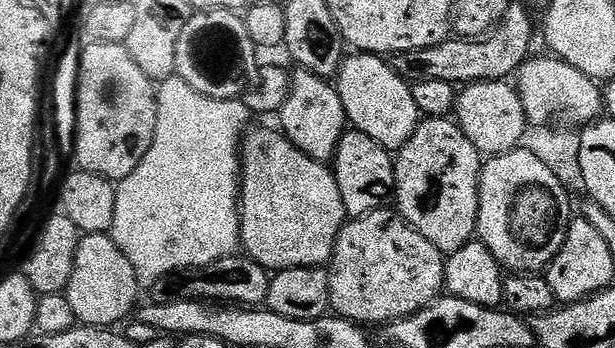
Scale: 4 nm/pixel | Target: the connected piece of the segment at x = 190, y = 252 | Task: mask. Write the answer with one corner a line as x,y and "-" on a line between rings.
173,75
168,80
158,85
155,97
157,98
157,130
153,134
153,146
141,158
137,170
129,174
125,179
115,184
115,209
113,210
113,226
110,230
111,241
129,258
133,270
137,274
140,285
155,284
174,272
183,272
186,268
200,268
206,270
213,262
223,260
227,256
234,256
240,251
241,237
239,234
239,194
241,191
241,141
245,135
245,129
252,119
253,113
244,106
242,99
218,100
209,98
205,94
197,94
189,82
185,82
179,76

